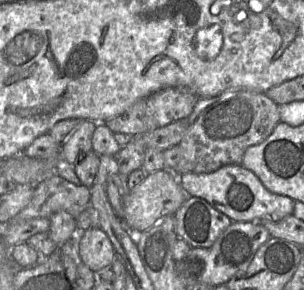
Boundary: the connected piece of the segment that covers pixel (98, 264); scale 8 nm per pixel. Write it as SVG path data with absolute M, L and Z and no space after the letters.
M99 227L78 233L79 254L85 265L98 273L111 267L116 254L107 234Z

